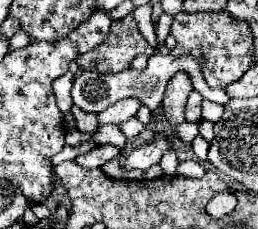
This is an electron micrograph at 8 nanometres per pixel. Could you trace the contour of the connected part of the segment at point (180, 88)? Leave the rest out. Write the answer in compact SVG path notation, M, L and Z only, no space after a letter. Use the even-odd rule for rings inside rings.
M179 72L171 78L171 82L165 90L163 102L161 102L163 116L167 118L167 122L171 126L177 126L177 124L183 122L185 102L187 102L187 96L189 96L191 90L193 90L193 86L191 86L191 80L189 80L187 72Z

